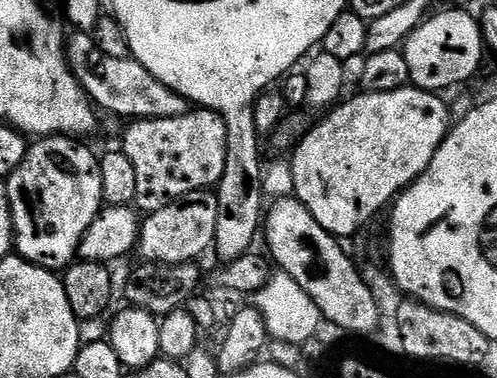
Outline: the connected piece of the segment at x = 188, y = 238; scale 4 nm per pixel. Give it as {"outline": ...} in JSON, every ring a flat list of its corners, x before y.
{"outline":[[197,190,185,194,177,202,170,202,158,210,149,211,141,219,138,232,137,253,142,253,146,262,159,262,159,267,197,263,198,257,215,245,216,228,213,224,206,224,207,191]]}

